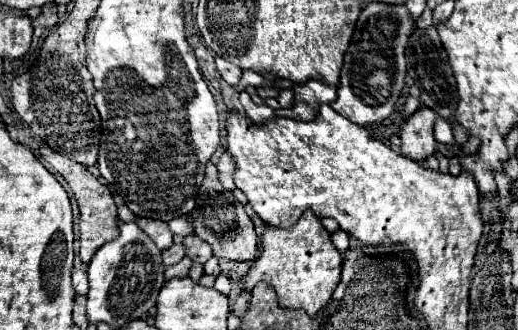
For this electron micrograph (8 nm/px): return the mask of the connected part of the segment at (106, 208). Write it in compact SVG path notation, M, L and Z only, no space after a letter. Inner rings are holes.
M43 145L41 147L41 155L43 159L57 171L65 177L65 181L69 183L77 203L79 203L79 211L81 211L81 219L79 219L79 231L81 231L81 261L87 265L91 261L91 257L95 255L95 251L107 243L107 241L113 241L117 235L119 235L119 217L117 217L117 205L113 201L113 195L111 191L99 183L97 177L93 177L87 167L67 159L67 157L61 157L57 155L51 147Z

